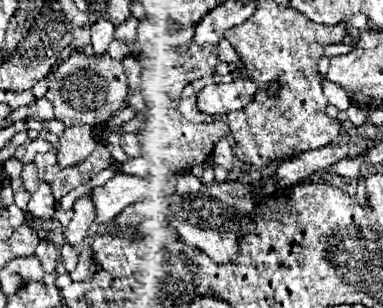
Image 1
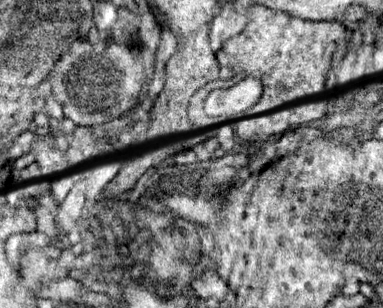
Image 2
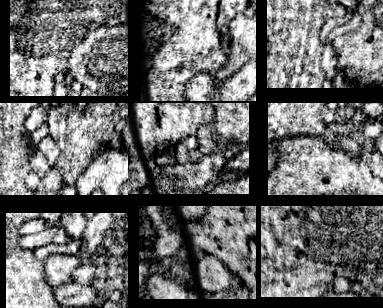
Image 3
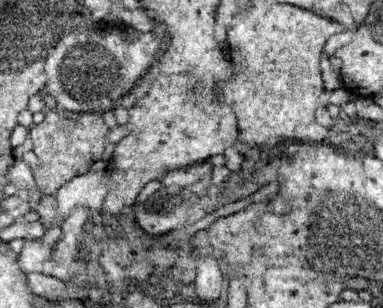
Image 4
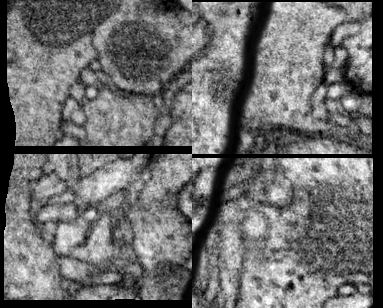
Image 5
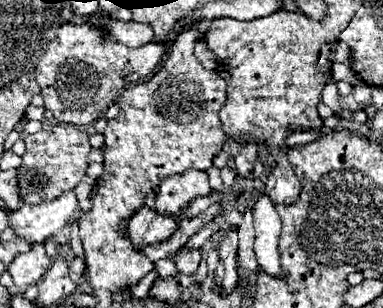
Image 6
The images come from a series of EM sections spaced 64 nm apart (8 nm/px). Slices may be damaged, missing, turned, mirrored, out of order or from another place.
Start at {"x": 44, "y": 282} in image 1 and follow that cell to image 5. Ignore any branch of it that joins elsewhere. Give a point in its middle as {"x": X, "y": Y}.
{"x": 69, "y": 234}

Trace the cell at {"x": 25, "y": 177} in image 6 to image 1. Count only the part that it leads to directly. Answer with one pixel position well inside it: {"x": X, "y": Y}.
{"x": 62, "y": 181}

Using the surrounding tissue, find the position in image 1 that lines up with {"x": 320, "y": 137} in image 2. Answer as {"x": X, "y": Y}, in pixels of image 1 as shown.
{"x": 324, "y": 168}

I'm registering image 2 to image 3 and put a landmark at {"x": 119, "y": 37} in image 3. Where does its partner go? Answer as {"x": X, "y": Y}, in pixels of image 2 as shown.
{"x": 92, "y": 53}

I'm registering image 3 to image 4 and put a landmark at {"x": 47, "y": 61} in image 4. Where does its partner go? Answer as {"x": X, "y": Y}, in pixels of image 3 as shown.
{"x": 74, "y": 50}

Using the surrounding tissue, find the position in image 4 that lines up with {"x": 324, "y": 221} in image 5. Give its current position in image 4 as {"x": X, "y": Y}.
{"x": 320, "y": 226}

